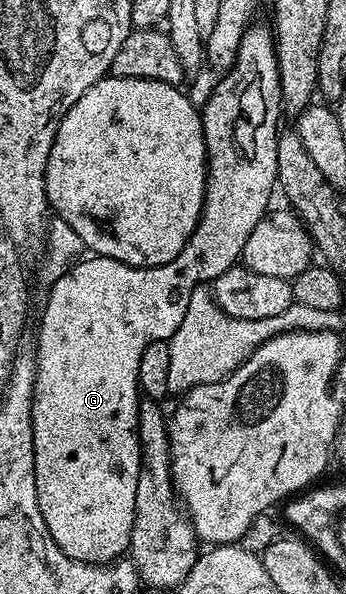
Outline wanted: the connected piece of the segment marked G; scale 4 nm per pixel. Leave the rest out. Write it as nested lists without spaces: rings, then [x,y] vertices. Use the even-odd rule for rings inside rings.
[[[254,25],[254,26],[251,26],[251,27],[250,27],[250,28],[249,28],[249,29],[247,29],[247,30],[246,30],[246,32],[245,32],[245,33],[244,33],[244,37],[243,37],[243,38],[242,38],[242,40],[241,40],[241,41],[240,41],[240,45],[239,45],[239,46],[238,46],[238,55],[237,55],[237,57],[235,57],[235,58],[234,58],[234,66],[233,66],[233,67],[231,67],[231,68],[230,68],[230,70],[229,70],[229,71],[227,71],[227,72],[225,72],[225,74],[223,74],[223,75],[222,75],[222,76],[221,76],[221,78],[219,78],[219,79],[222,79],[222,80],[220,80],[220,81],[219,81],[219,83],[218,83],[218,84],[216,84],[216,85],[215,85],[215,87],[214,87],[214,92],[212,92],[212,93],[211,93],[211,95],[210,95],[210,96],[208,96],[208,97],[207,97],[207,99],[206,99],[206,108],[205,108],[205,107],[204,107],[204,106],[203,106],[203,107],[202,107],[202,108],[201,108],[201,111],[200,111],[200,114],[201,114],[201,116],[202,116],[202,132],[203,132],[203,133],[204,133],[204,141],[205,141],[205,142],[206,142],[206,196],[205,196],[205,197],[204,197],[204,201],[203,201],[203,202],[202,202],[202,215],[201,215],[201,216],[200,216],[200,217],[199,217],[199,218],[198,218],[198,224],[197,224],[197,225],[196,225],[196,229],[195,229],[195,230],[194,230],[194,231],[193,231],[193,232],[192,232],[192,233],[191,233],[191,235],[190,235],[190,240],[188,240],[188,242],[186,242],[186,244],[185,244],[185,245],[184,245],[184,249],[183,249],[183,250],[182,250],[182,251],[181,251],[181,253],[180,253],[180,254],[179,254],[179,255],[177,255],[177,257],[176,257],[176,258],[174,258],[174,260],[172,260],[172,262],[171,262],[171,263],[169,263],[169,264],[168,264],[168,265],[160,265],[160,266],[159,266],[159,267],[129,267],[129,265],[128,265],[128,264],[127,264],[127,263],[121,263],[121,262],[120,262],[120,261],[116,261],[116,260],[115,260],[115,259],[103,259],[103,258],[101,258],[101,257],[86,257],[86,258],[83,258],[83,259],[82,259],[82,260],[81,260],[81,261],[79,261],[79,262],[77,262],[77,263],[75,263],[75,264],[74,264],[74,266],[73,266],[73,267],[69,267],[69,268],[68,268],[68,270],[67,270],[67,271],[66,271],[66,272],[65,272],[65,273],[64,273],[64,274],[63,274],[63,275],[61,275],[61,276],[60,276],[60,277],[59,277],[59,279],[58,279],[58,280],[57,280],[57,281],[56,281],[56,282],[54,282],[54,283],[51,283],[51,284],[49,284],[49,287],[48,287],[48,290],[50,290],[50,296],[48,296],[48,297],[47,297],[47,299],[46,299],[46,308],[44,308],[44,309],[43,309],[43,311],[42,311],[42,324],[40,324],[40,325],[39,325],[39,327],[38,327],[38,351],[37,351],[37,350],[36,350],[36,362],[37,362],[37,364],[38,364],[38,372],[37,372],[37,373],[36,373],[36,381],[35,381],[35,382],[34,382],[34,404],[33,404],[33,405],[32,405],[32,433],[33,433],[33,434],[34,434],[34,476],[35,476],[35,477],[36,477],[36,497],[37,497],[37,498],[38,498],[38,504],[39,504],[39,505],[40,505],[40,513],[41,513],[41,514],[42,514],[42,516],[43,516],[43,517],[44,517],[44,525],[48,525],[48,529],[49,529],[49,530],[50,530],[50,532],[51,532],[51,533],[52,533],[52,537],[53,537],[53,538],[54,538],[54,540],[55,540],[55,541],[56,541],[56,545],[60,545],[60,549],[61,549],[61,550],[62,550],[62,552],[64,552],[64,553],[65,553],[65,554],[66,554],[66,555],[67,555],[67,556],[68,556],[68,557],[69,557],[69,559],[79,559],[79,561],[80,561],[80,562],[81,562],[81,563],[96,563],[96,564],[99,564],[99,565],[109,565],[109,564],[111,564],[111,563],[113,563],[113,562],[115,562],[115,560],[117,560],[117,559],[118,559],[118,558],[119,558],[119,557],[122,557],[122,556],[125,556],[125,555],[126,555],[126,554],[127,554],[127,551],[128,551],[128,548],[129,548],[129,546],[130,546],[130,534],[131,534],[131,533],[132,533],[132,521],[133,521],[133,520],[134,520],[134,510],[135,510],[135,509],[136,509],[136,485],[137,485],[137,484],[138,484],[138,478],[139,478],[139,477],[140,477],[140,469],[141,469],[141,468],[142,468],[142,448],[141,448],[141,447],[139,447],[139,446],[138,446],[138,432],[137,432],[137,430],[138,430],[138,404],[139,404],[139,402],[140,402],[140,388],[139,388],[139,386],[138,386],[138,370],[139,370],[139,369],[140,369],[140,353],[144,353],[144,349],[148,349],[148,345],[152,345],[152,341],[168,341],[168,340],[170,340],[170,339],[171,339],[171,337],[173,337],[173,335],[174,335],[174,334],[175,334],[175,333],[176,333],[176,329],[180,329],[180,321],[184,321],[184,313],[188,313],[188,297],[192,297],[192,293],[193,293],[193,292],[194,292],[194,289],[195,289],[195,287],[197,287],[197,286],[199,286],[199,285],[210,285],[210,284],[213,284],[213,282],[214,282],[214,280],[216,280],[216,279],[218,279],[218,278],[219,278],[219,277],[221,277],[221,276],[222,276],[222,275],[223,275],[223,273],[224,273],[224,272],[225,272],[225,271],[227,271],[227,269],[228,269],[228,268],[229,268],[229,267],[233,267],[233,266],[235,266],[235,264],[237,264],[237,263],[238,263],[238,262],[239,262],[239,260],[241,260],[241,257],[242,257],[242,250],[243,250],[243,249],[244,249],[244,245],[248,245],[248,237],[252,237],[252,229],[256,229],[256,225],[260,225],[260,221],[261,221],[261,220],[262,220],[262,219],[264,219],[264,218],[266,218],[266,216],[267,216],[267,214],[268,214],[268,212],[269,212],[269,211],[270,211],[270,210],[271,210],[271,207],[270,207],[270,198],[272,198],[272,197],[273,197],[273,195],[274,195],[274,191],[275,191],[275,195],[276,195],[276,188],[277,188],[277,187],[278,187],[278,170],[277,170],[277,169],[276,169],[276,149],[277,149],[277,148],[278,148],[278,136],[279,136],[279,134],[280,134],[280,126],[279,126],[279,127],[278,127],[278,118],[280,118],[280,117],[281,117],[281,118],[283,118],[283,115],[284,115],[284,108],[283,108],[283,106],[282,106],[282,90],[281,90],[281,89],[280,89],[280,73],[279,73],[279,72],[278,72],[278,48],[277,48],[277,46],[276,46],[276,39],[275,39],[275,36],[274,36],[274,35],[273,35],[273,34],[272,34],[272,31],[271,31],[271,28],[270,28],[270,27],[269,27],[269,26],[266,26],[266,27],[257,27],[257,25]]]

